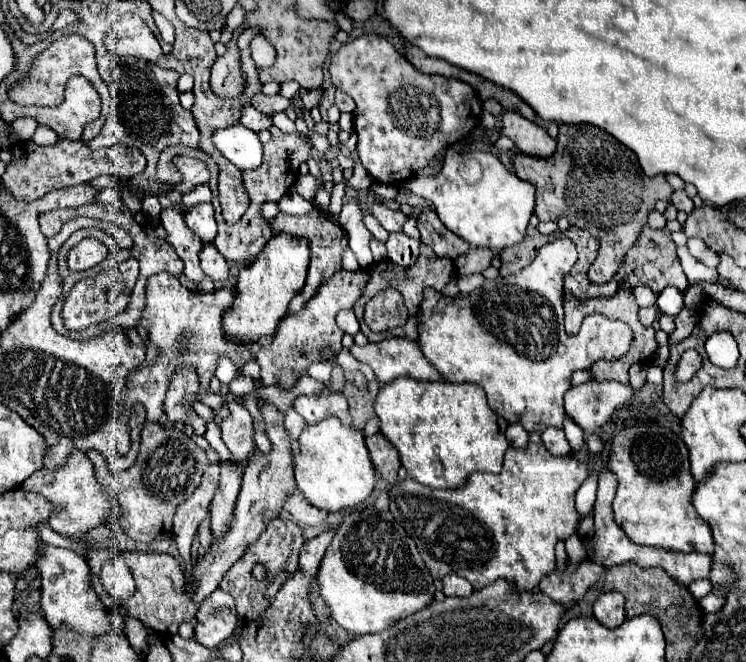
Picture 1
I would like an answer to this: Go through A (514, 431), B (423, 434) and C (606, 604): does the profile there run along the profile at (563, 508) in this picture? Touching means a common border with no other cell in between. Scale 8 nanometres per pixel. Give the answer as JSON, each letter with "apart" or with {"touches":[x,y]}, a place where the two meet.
{"A":{"touches":[518,447]},"B":{"touches":[466,477]},"C":"apart"}

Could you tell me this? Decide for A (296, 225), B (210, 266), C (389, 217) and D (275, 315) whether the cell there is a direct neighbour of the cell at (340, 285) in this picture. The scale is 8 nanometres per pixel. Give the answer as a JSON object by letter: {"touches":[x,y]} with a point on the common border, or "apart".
{"A":{"touches":[314,293]},"B":"apart","C":"apart","D":{"touches":[279,322]}}

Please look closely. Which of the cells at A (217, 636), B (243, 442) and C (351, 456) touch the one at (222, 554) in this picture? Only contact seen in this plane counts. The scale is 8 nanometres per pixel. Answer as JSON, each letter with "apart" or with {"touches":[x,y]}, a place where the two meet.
{"A":{"touches":[208,595]},"B":{"touches":[249,454]},"C":{"touches":[292,467]}}

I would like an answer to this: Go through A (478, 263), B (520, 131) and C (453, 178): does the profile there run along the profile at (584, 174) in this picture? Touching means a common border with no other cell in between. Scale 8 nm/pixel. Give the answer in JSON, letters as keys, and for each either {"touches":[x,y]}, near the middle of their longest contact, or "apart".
{"A":"apart","B":{"touches":[538,157]},"C":{"touches":[528,182]}}

